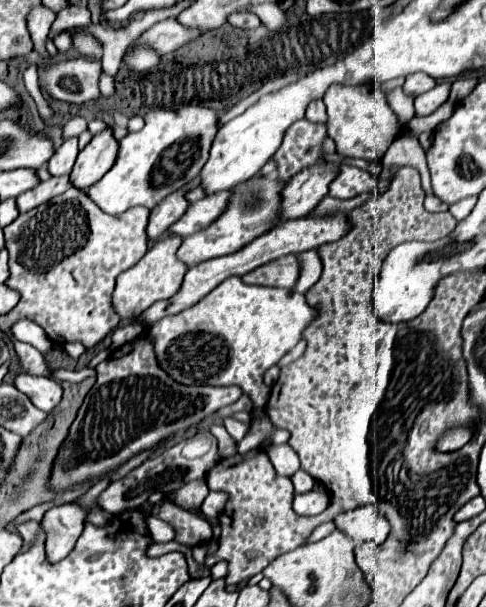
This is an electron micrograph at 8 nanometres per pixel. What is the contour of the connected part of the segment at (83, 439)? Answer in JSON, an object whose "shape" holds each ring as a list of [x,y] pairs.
{"shape":[[[147,335],[115,349],[95,369],[97,381],[87,393],[57,455],[49,481],[51,489],[61,491],[69,485],[83,483],[85,479],[107,475],[129,457],[155,447],[179,429],[199,423],[205,415],[235,403],[243,395],[239,387],[187,387],[173,381],[159,367],[153,343]]]}

